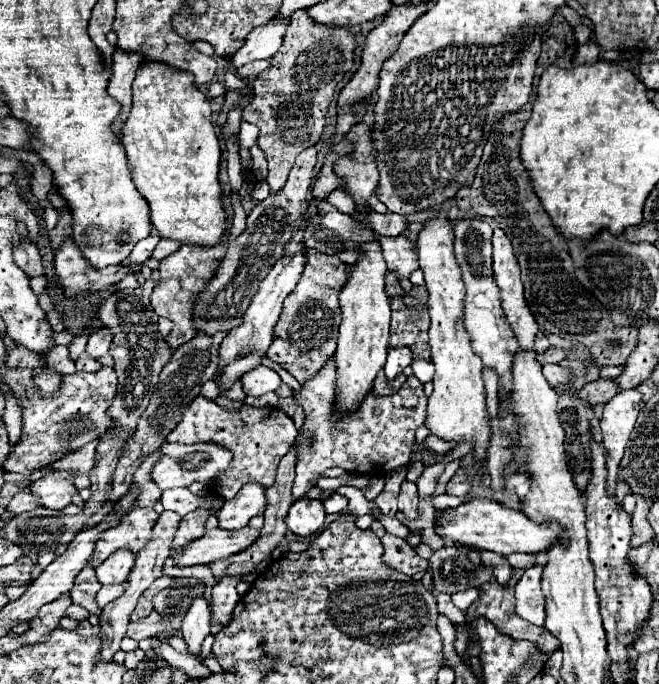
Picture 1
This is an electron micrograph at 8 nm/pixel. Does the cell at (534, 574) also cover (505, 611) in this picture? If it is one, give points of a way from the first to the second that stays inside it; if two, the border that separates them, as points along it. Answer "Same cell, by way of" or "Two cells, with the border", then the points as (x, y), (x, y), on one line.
Two cells, with the border (518, 578), (518, 582), (514, 587), (514, 605), (517, 614), (521, 616), (523, 620), (527, 620), (527, 622), (530, 622), (535, 626), (544, 626)

